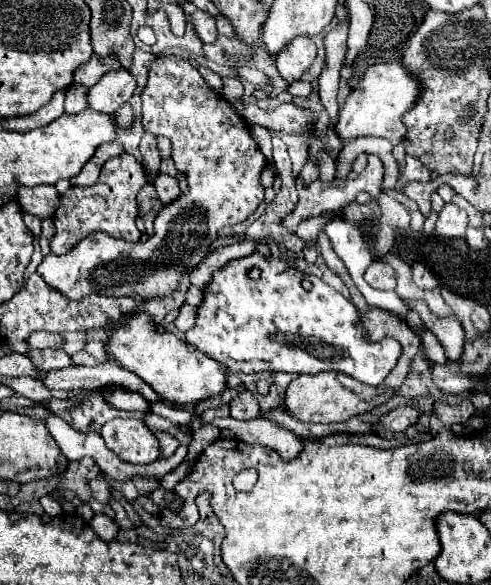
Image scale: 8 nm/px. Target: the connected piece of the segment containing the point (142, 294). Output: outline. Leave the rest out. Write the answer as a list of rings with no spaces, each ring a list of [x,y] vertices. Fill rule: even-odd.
[[[154,56],[152,64],[148,66],[148,82],[142,90],[142,126],[146,132],[154,132],[154,136],[164,136],[172,142],[172,160],[178,172],[186,176],[188,192],[180,194],[178,200],[158,212],[154,220],[154,236],[150,236],[144,244],[126,244],[122,240],[114,240],[110,244],[110,236],[104,232],[94,232],[62,256],[52,252],[44,256],[42,264],[38,266],[38,274],[72,300],[80,300],[82,296],[90,294],[116,298],[136,296],[142,302],[172,298],[180,288],[182,276],[186,276],[190,268],[196,268],[204,260],[206,252],[210,252],[218,232],[226,226],[244,222],[250,214],[254,214],[258,204],[264,202],[264,186],[260,182],[260,172],[266,166],[264,154],[260,152],[236,108],[224,96],[212,92],[198,68],[194,68],[188,60],[180,56]]]

